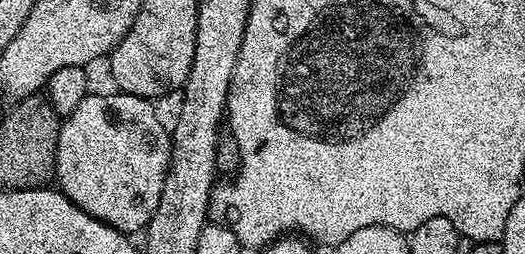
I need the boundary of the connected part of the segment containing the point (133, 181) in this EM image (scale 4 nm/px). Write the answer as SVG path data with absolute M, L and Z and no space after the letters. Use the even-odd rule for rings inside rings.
M90 92L60 124L56 145L55 185L78 208L102 220L123 234L136 236L147 227L154 208L162 196L168 161L172 158L172 139L169 127L156 115L151 101L119 92L96 94Z

